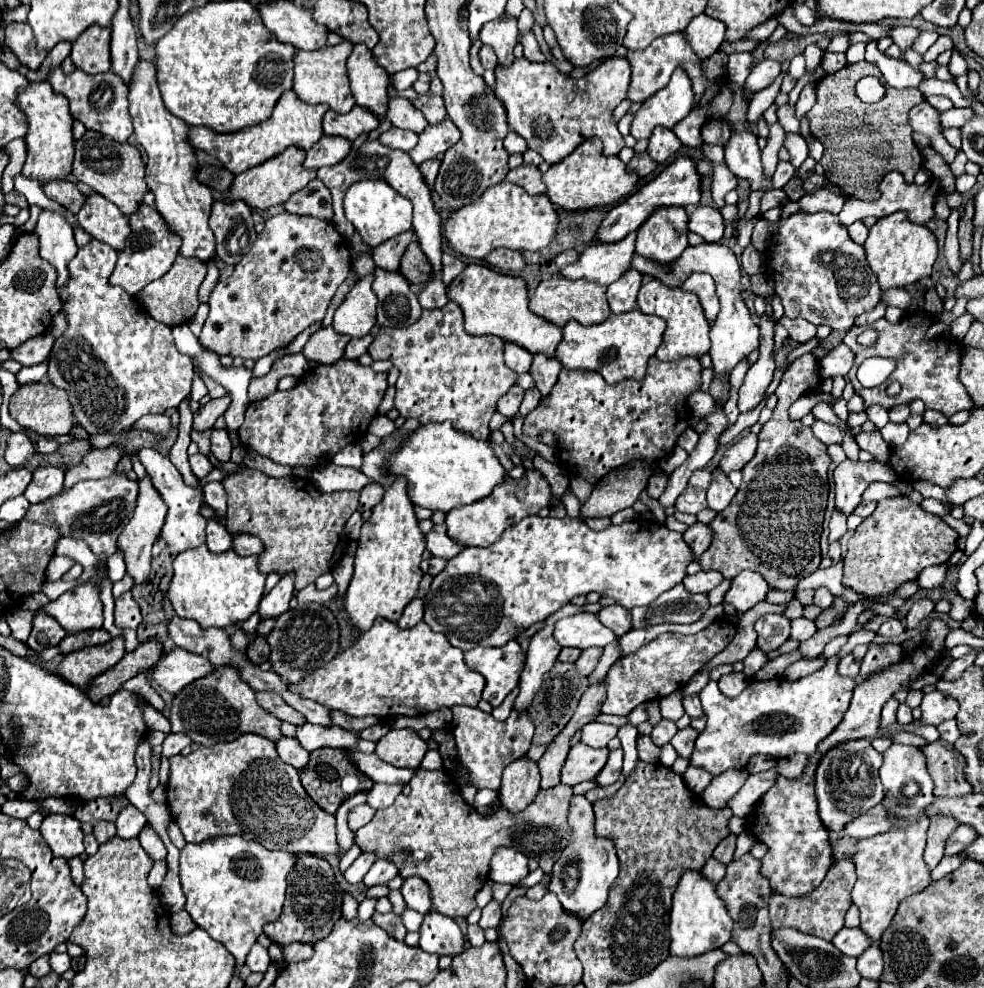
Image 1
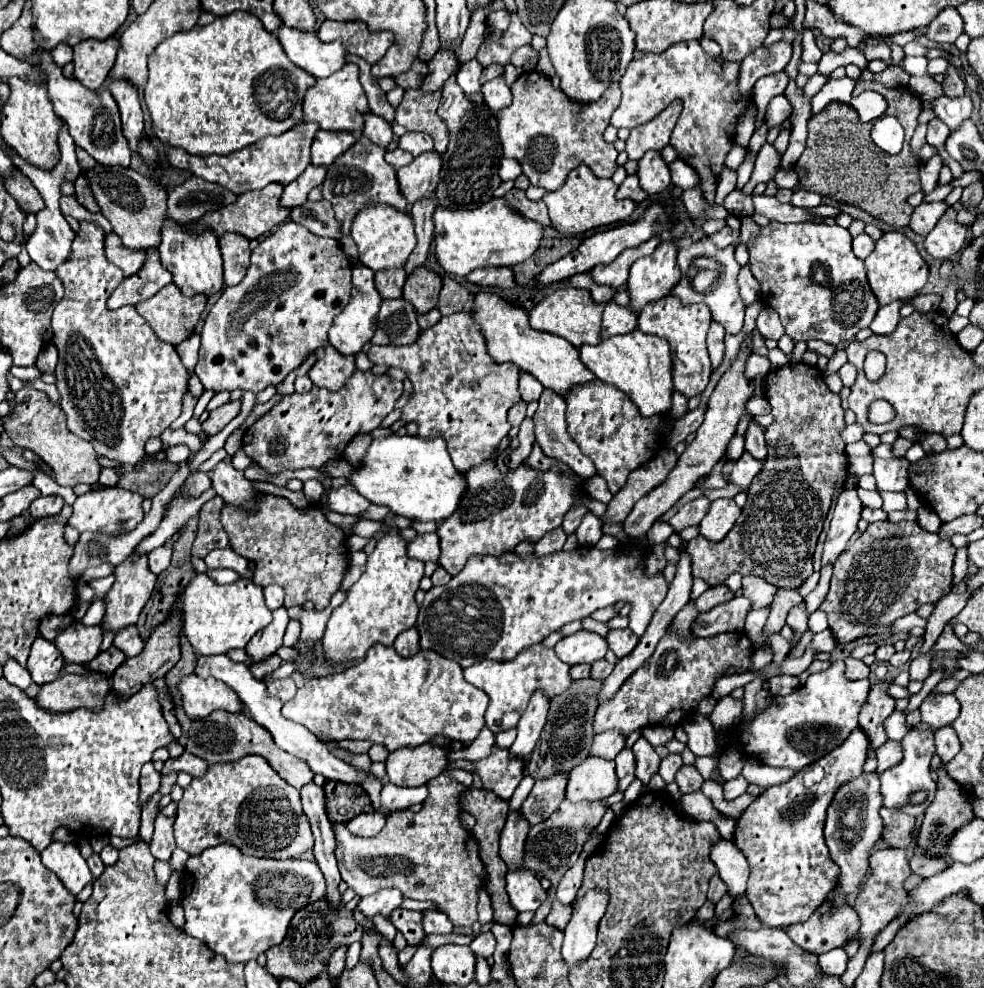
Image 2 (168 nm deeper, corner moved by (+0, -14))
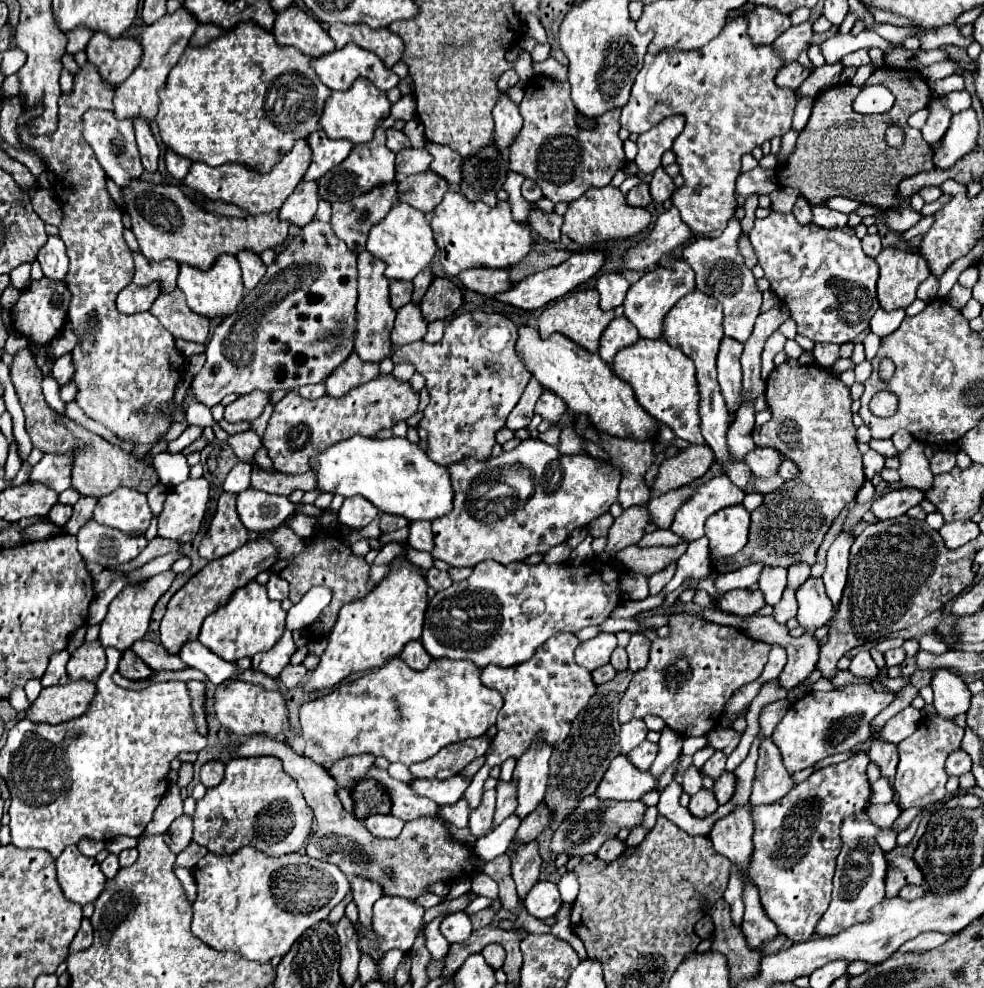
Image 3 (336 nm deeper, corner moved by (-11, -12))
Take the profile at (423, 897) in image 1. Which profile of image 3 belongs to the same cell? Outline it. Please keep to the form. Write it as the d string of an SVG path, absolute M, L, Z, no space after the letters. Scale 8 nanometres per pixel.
M456 912L444 918L440 924L442 936L448 940L448 944L466 942L473 932L473 927L468 914Z

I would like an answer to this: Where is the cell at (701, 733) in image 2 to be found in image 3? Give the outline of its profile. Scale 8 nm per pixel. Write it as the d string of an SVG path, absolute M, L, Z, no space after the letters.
M716 750L716 754L702 766L702 774L706 774L708 778L712 778L716 782L724 774L724 770L726 770L724 766L726 766L726 756Z

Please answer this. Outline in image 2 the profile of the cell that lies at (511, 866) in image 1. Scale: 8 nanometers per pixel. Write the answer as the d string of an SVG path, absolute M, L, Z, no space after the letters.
M521 870L521 872L507 872L505 876L507 880L507 894L511 900L511 906L517 912L535 912L545 900L547 900L547 892L541 888L539 878L529 872L529 870Z

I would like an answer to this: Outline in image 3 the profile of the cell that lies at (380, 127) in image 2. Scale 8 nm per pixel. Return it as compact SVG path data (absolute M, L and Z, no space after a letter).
M388 130L388 142L386 142L386 146L392 150L392 152L400 152L400 150L404 150L404 148L410 148L412 144L410 144L410 140L406 138L406 134L404 132L400 132L400 130Z

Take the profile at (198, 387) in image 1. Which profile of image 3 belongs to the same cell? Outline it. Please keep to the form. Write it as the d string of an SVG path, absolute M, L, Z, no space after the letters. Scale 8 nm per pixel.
M248 430L248 432L244 432L244 434L234 434L234 436L230 436L228 444L234 448L238 460L240 460L240 462L246 462L246 464L252 462L254 452L262 446L262 442L260 442L260 438L254 434L254 430Z

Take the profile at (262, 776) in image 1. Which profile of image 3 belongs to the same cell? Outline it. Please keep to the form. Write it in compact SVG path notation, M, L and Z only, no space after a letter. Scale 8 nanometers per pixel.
M276 756L228 762L222 784L208 788L206 796L198 800L194 814L194 842L214 854L232 854L242 846L254 846L268 856L290 854L306 846L312 828L314 812Z

